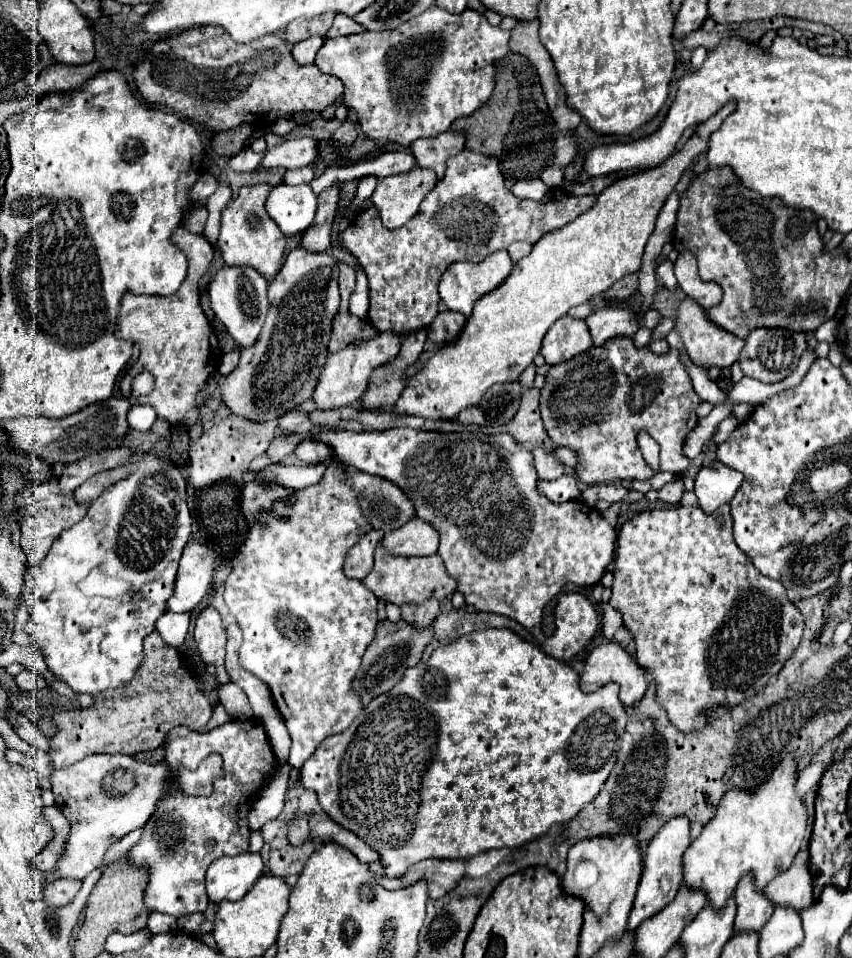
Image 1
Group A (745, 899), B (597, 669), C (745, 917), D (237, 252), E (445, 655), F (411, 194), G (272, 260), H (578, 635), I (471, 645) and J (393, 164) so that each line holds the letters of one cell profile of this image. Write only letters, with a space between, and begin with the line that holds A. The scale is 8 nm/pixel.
A C
B
D G
E I
F
H
J

